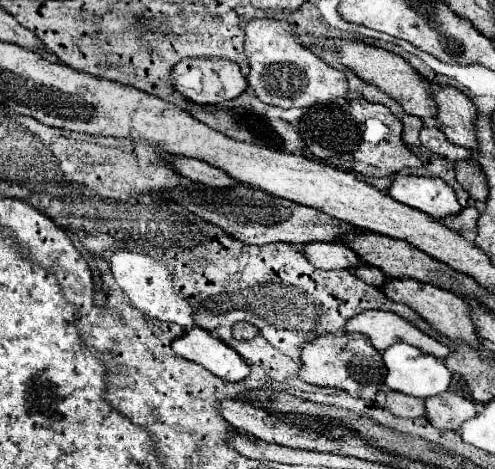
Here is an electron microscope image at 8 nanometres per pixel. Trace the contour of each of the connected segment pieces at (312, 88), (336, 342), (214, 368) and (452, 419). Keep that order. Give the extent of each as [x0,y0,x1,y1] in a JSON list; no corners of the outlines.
[[244,20,346,108],[298,334,386,400],[172,326,250,382],[424,390,476,432]]

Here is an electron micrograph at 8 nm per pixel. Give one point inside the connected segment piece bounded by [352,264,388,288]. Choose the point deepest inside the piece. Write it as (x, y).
(369, 274)

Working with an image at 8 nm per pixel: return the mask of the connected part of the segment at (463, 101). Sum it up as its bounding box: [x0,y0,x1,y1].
[432,86,478,150]

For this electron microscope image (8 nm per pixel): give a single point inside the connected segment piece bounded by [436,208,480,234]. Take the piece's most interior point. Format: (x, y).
(465, 221)

